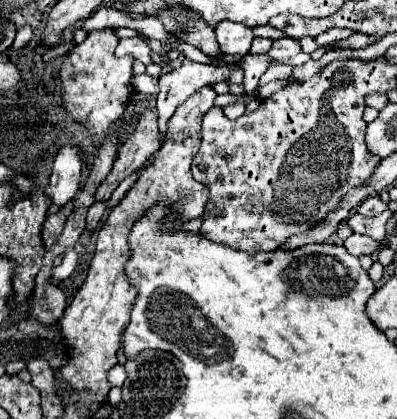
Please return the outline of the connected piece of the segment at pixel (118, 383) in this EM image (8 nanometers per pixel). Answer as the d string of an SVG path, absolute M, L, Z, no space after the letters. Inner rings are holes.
M121 364L115 365L108 373L108 381L113 387L121 387L124 384L126 377L125 368Z

